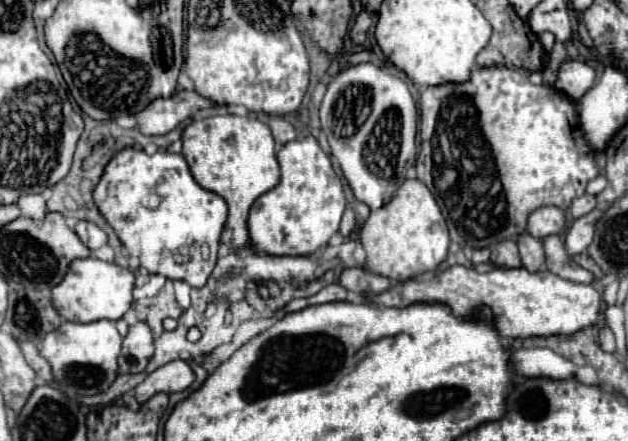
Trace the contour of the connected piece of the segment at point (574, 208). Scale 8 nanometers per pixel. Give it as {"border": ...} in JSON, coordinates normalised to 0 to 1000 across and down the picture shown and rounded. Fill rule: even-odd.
{"border":[[[936,440],[914,449],[911,463],[908,463],[908,481],[911,481],[914,494],[924,494],[924,490],[936,485],[946,472],[949,472],[949,449],[946,444],[936,444]]]}

